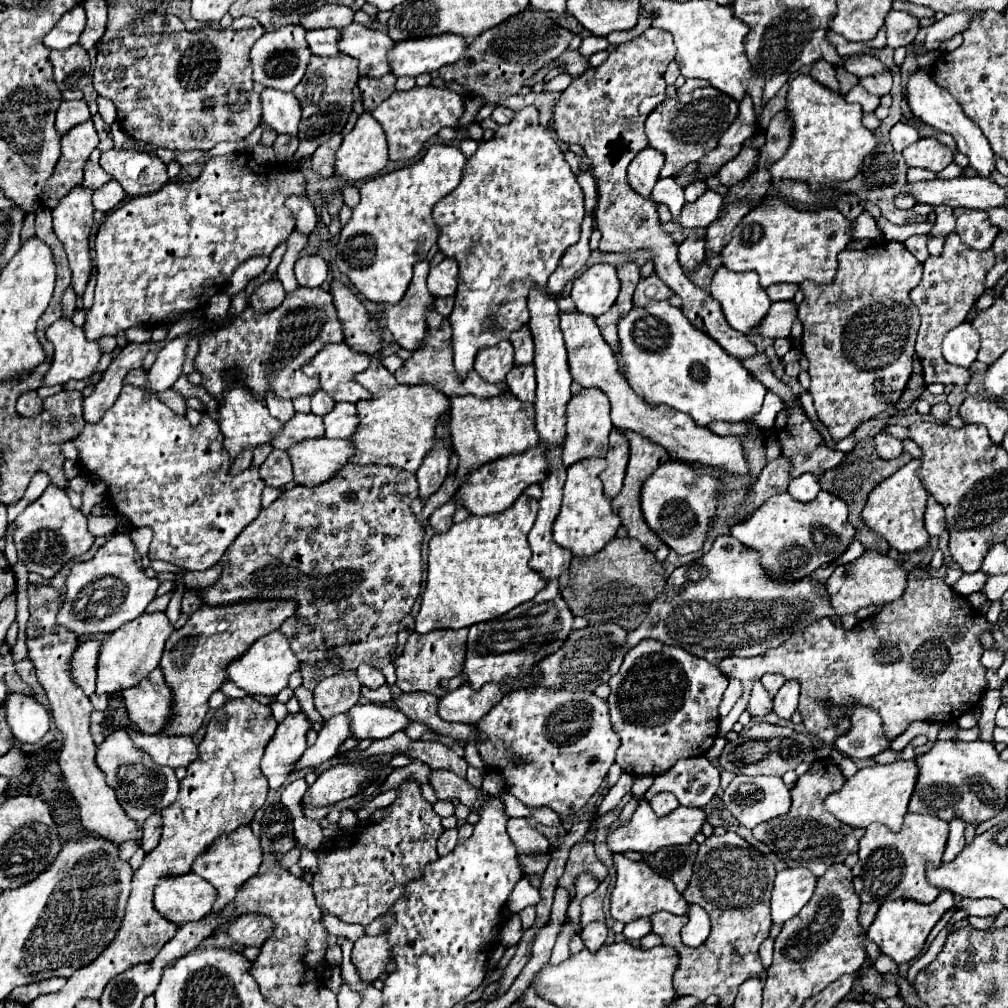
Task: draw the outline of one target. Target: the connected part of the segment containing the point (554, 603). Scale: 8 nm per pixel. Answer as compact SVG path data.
M554 580L552 584L548 584L544 590L540 590L530 602L524 602L516 608L512 608L510 612L506 612L504 616L496 618L496 620L486 620L480 624L472 624L470 634L468 634L468 644L466 644L466 660L464 660L464 682L478 690L482 684L486 682L496 682L502 680L504 676L518 676L520 672L530 672L530 668L542 660L542 656L550 656L552 652L556 652L556 648L560 648L560 644L568 638L570 630L572 630L572 612L566 606L564 598L558 592L558 582Z

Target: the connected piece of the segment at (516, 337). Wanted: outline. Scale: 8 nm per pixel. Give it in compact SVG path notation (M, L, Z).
M528 326L520 328L518 332L514 332L510 336L510 342L516 350L516 358L514 362L516 364L530 364L532 362L532 352L534 352L534 344L532 344L532 336L528 332Z

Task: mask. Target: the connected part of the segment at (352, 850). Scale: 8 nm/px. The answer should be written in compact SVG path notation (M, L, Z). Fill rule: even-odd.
M406 780L398 786L398 796L386 808L382 820L354 830L342 830L328 842L326 854L318 858L318 872L312 876L312 890L322 912L328 912L342 922L368 926L380 914L386 914L392 904L404 894L408 882L418 880L424 868L438 858L436 842L444 832L440 816L432 804L422 798L420 784ZM342 834L348 834L350 844L344 846Z

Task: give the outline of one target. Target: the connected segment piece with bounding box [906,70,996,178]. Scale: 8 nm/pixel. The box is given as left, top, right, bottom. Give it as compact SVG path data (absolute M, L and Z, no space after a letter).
M916 70L916 72L912 72L912 74L908 76L908 82L906 82L906 96L912 98L912 100L908 100L908 104L910 104L910 110L914 112L916 118L920 118L922 122L926 122L926 124L930 124L930 126L934 126L934 128L938 128L938 130L942 130L942 132L952 134L952 138L954 138L956 144L958 144L958 150L968 156L968 160L970 160L968 166L970 166L980 178L992 176L992 172L996 170L996 162L994 162L994 152L992 152L988 140L984 138L984 134L980 132L980 128L978 128L972 120L968 120L968 116L964 116L960 104L950 96L950 92L948 92L946 88L938 86L926 70Z

